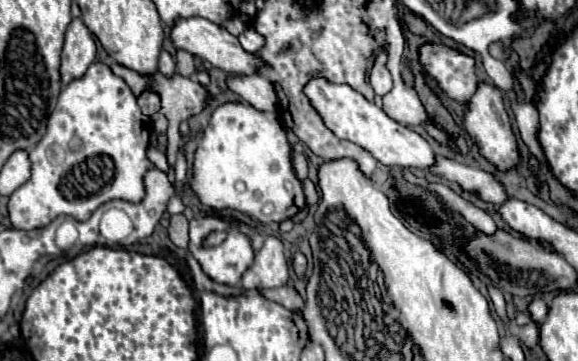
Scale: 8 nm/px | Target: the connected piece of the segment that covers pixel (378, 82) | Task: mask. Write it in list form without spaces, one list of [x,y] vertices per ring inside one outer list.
[[[381,53],[377,55],[375,59],[375,65],[371,69],[371,75],[369,75],[369,81],[371,81],[371,87],[375,89],[377,95],[387,95],[393,87],[393,81],[391,81],[391,73],[385,69],[385,61],[387,61],[387,55]]]

